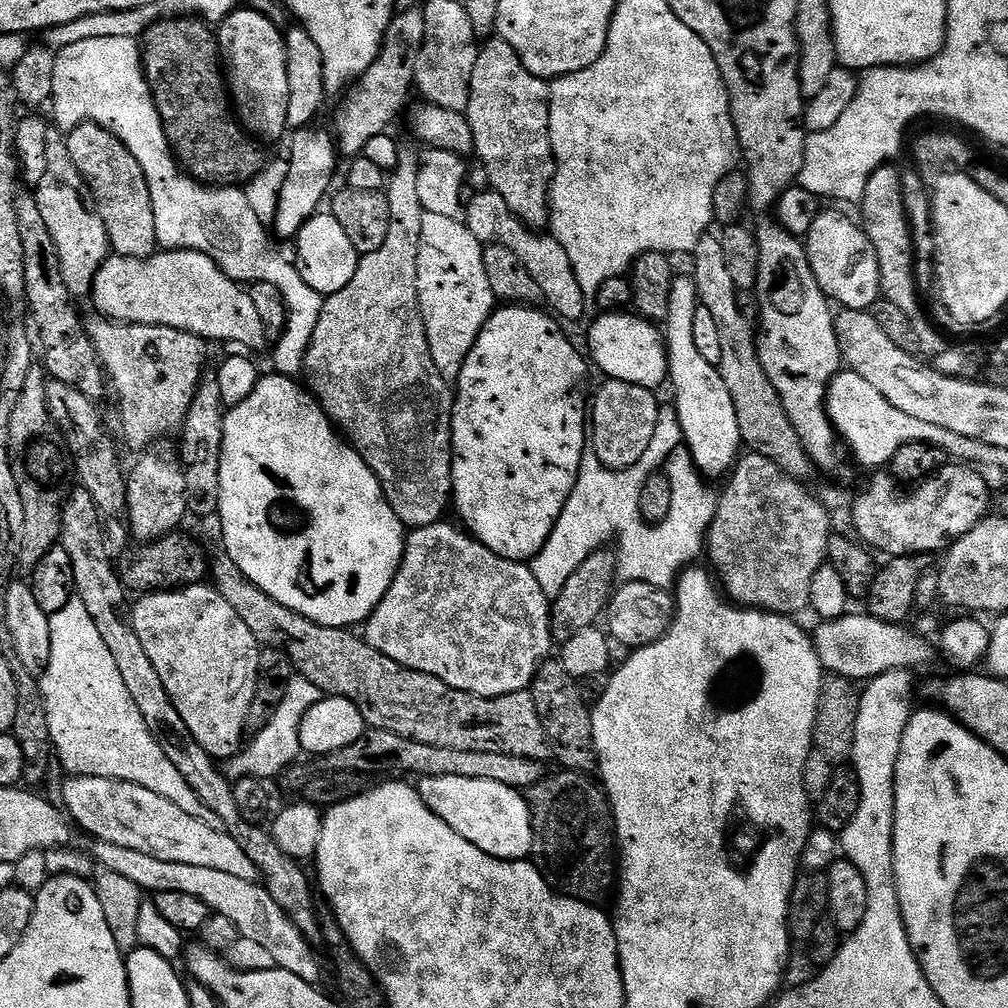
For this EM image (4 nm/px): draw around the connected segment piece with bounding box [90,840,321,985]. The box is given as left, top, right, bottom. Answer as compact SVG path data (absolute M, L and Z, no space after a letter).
M96 840L90 850L95 863L103 871L113 872L122 878L130 878L145 893L155 894L162 890L178 890L190 894L201 902L206 902L209 913L230 918L238 926L241 937L250 942L258 942L274 957L276 967L290 974L298 974L308 984L319 985L320 964L316 961L313 941L307 940L290 922L290 918L270 898L263 883L253 882L246 878L234 878L223 870L213 870L210 866L186 866L186 862L162 862L150 854L138 854L138 850L126 850L126 846L114 846L105 840Z

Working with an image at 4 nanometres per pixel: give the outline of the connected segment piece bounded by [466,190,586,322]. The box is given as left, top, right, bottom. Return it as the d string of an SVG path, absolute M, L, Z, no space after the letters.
M491 190L477 191L474 200L466 206L466 223L470 234L474 234L474 238L478 238L481 244L506 246L518 254L526 270L534 274L534 282L542 286L547 307L561 321L583 318L586 301L582 286L578 286L578 278L574 278L574 266L570 266L566 250L562 250L562 246L550 234L541 234L525 226L510 210L510 206L506 206L506 198L502 198L502 194Z

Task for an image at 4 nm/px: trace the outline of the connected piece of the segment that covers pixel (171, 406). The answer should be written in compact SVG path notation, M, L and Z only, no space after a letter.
M107 318L95 319L87 321L88 337L96 347L96 357L100 359L111 387L112 384L116 387L116 396L120 399L120 428L124 431L125 442L132 448L148 450L159 445L156 443L167 436L175 437L183 429L200 377L205 375L204 359L208 356L209 345L200 336L177 328L163 328L152 324L121 324Z

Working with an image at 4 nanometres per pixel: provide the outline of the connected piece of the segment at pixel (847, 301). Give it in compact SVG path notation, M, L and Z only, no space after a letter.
M821 211L811 224L805 239L811 269L820 289L833 303L850 309L867 311L881 297L881 270L877 254L863 229L844 214Z

